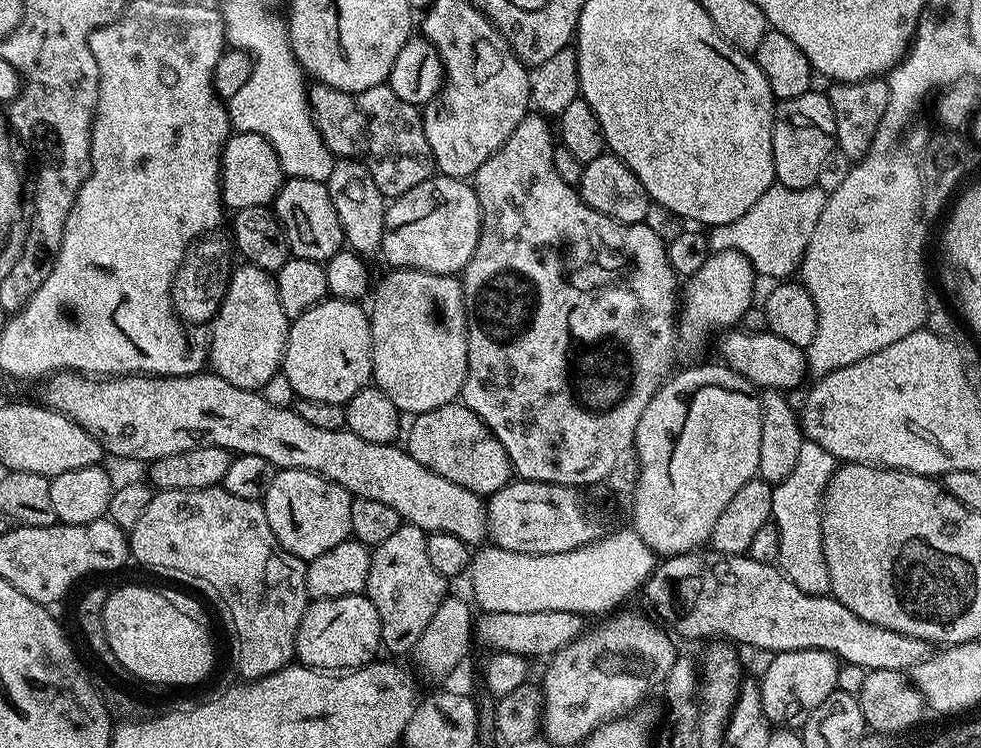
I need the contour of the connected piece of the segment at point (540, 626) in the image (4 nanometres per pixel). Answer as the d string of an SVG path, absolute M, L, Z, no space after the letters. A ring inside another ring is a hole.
M542 610L538 612L485 612L475 617L472 635L475 643L489 648L489 653L505 652L515 656L533 658L532 656L552 657L562 646L566 646L580 637L581 617L573 612Z

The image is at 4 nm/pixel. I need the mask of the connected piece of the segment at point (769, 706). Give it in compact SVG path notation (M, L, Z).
M807 648L793 652L778 652L771 657L764 680L760 685L760 707L763 715L773 720L776 726L802 726L806 718L830 694L837 691L836 683L841 661L822 648Z

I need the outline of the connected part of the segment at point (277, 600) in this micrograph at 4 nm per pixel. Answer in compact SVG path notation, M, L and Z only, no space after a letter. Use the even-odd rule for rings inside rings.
M223 486L215 488L203 488L202 490L170 490L169 492L160 490L153 495L150 506L134 522L134 526L127 533L128 551L133 561L137 560L144 568L149 568L156 576L165 576L168 580L177 580L180 584L185 584L188 588L197 588L214 607L220 611L220 616L224 619L224 624L228 627L228 632L232 635L232 648L236 651L236 668L241 672L245 681L261 680L263 676L274 674L278 670L289 667L293 663L296 655L296 631L304 617L304 611L308 608L310 597L306 590L306 570L307 563L299 560L294 554L282 547L278 538L274 538L274 530L270 530L270 522L266 522L266 510L260 500L247 500L238 498L227 492Z

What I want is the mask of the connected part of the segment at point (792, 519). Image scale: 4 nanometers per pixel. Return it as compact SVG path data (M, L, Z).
M811 442L801 443L798 450L798 462L794 462L794 470L790 470L788 477L772 489L772 520L780 532L778 567L796 583L798 590L810 596L826 596L830 592L830 574L826 570L826 560L822 554L820 542L820 497L837 466L836 457L830 455L822 446Z

